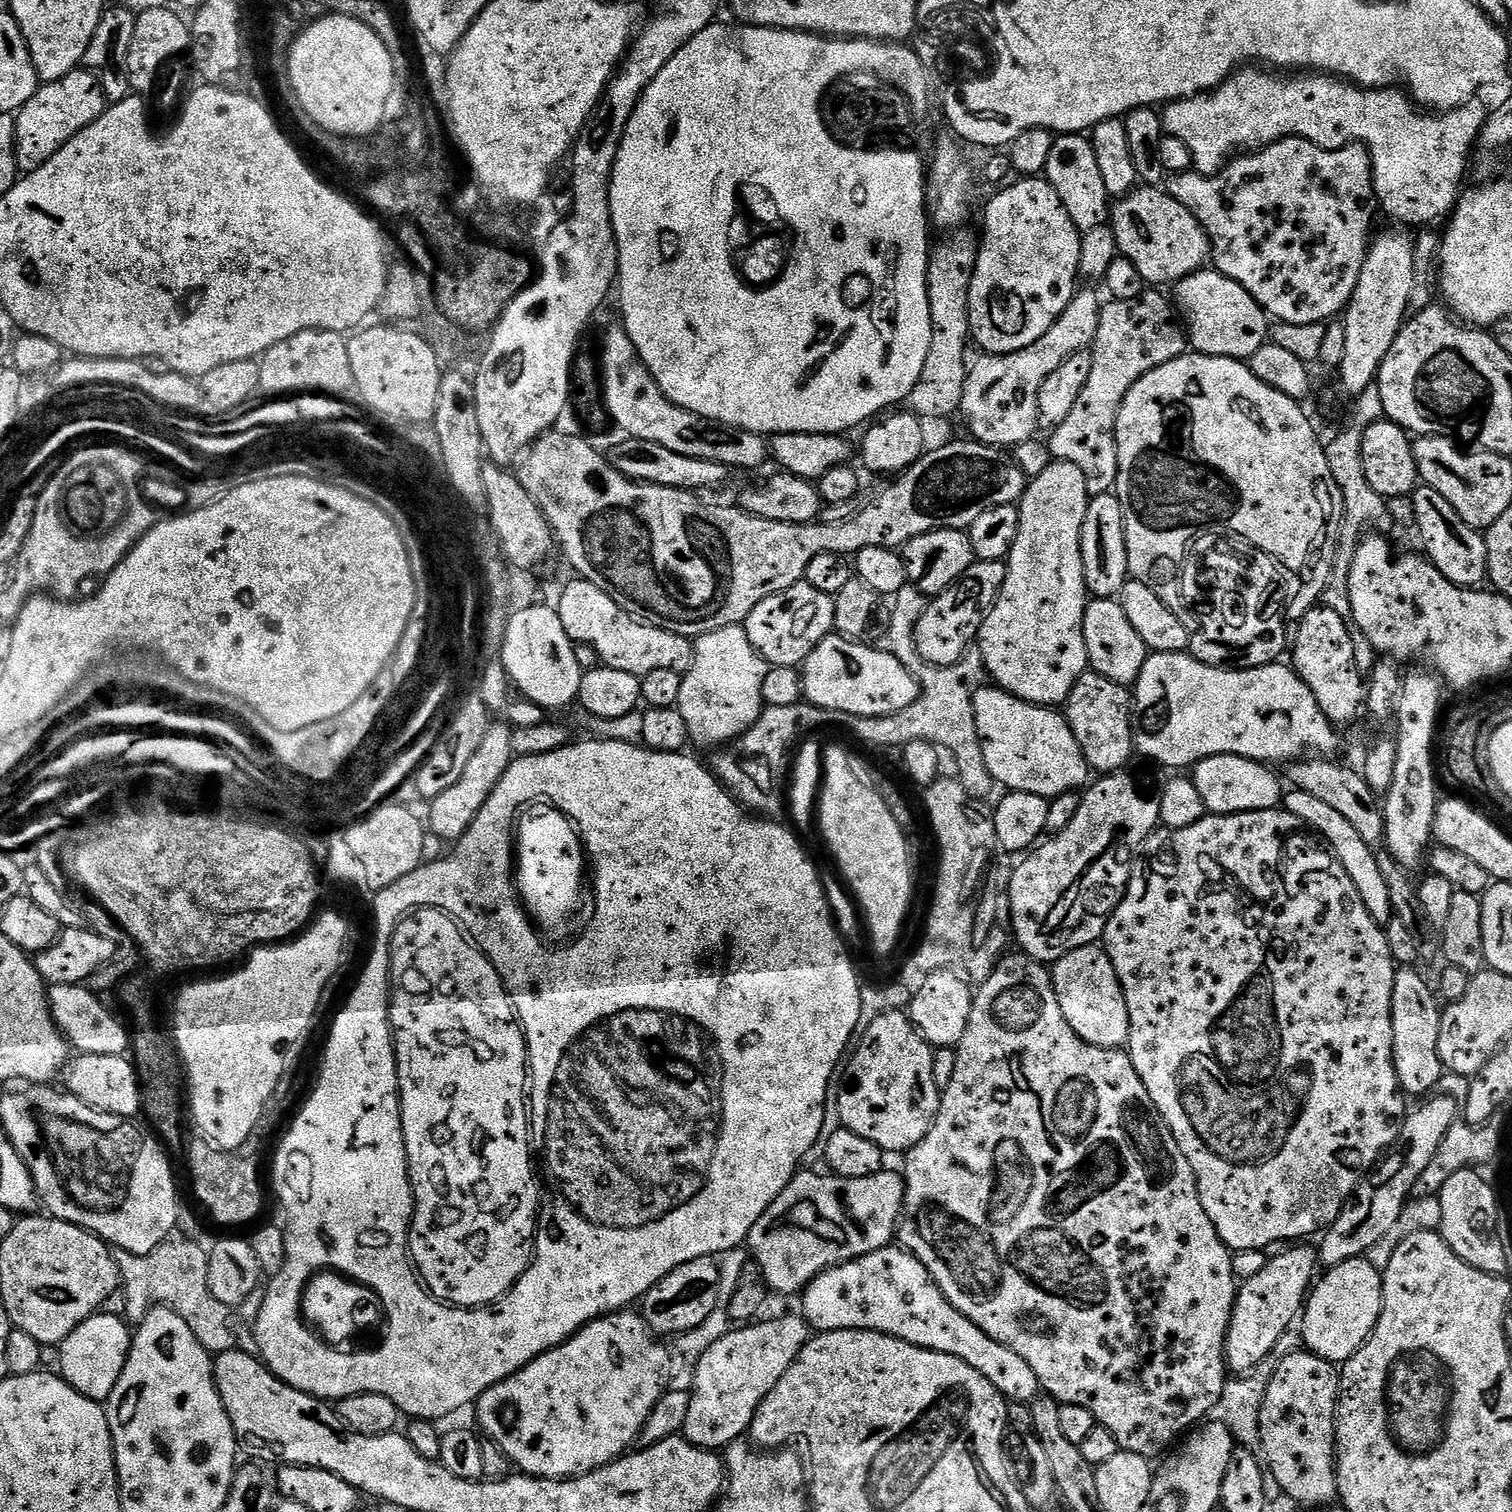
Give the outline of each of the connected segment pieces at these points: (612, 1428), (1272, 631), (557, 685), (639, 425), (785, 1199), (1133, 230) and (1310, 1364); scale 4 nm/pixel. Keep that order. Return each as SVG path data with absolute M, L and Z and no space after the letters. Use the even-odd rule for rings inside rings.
M621 1310L605 1314L599 1316L596 1320L590 1321L589 1324L585 1324L579 1332L574 1333L563 1344L558 1345L556 1348L551 1348L549 1352L542 1354L538 1358L534 1358L534 1362L530 1362L522 1370L518 1370L514 1375L508 1376L502 1382L490 1386L490 1390L486 1390L480 1395L480 1399L474 1405L476 1420L480 1423L481 1428L479 1428L479 1431L487 1439L494 1441L508 1456L509 1461L515 1467L516 1464L520 1467L517 1469L523 1475L538 1476L542 1480L570 1480L574 1476L584 1476L588 1472L598 1470L602 1466L613 1464L615 1460L619 1460L621 1456L625 1455L637 1443L640 1431L644 1428L646 1418L650 1418L654 1406L666 1391L670 1352L667 1347L663 1348L660 1344L651 1344L648 1341L648 1336L650 1337L650 1329L645 1324L643 1315L636 1313L635 1316L632 1310Z
M1232 612L1232 620L1220 628L1213 617L1206 625L1199 625L1191 633L1188 641L1188 652L1198 662L1211 668L1224 668L1228 672L1246 668L1261 668L1267 664L1275 664L1285 655L1290 644L1290 632L1284 629L1286 616L1252 616L1248 620L1248 612L1244 616L1236 616Z
M533 602L528 608L512 614L507 617L504 629L502 663L515 691L525 701L545 710L561 710L575 703L580 694L582 667L576 657L577 645L566 634L555 607L547 608L540 602Z
M623 326L608 328L600 340L600 376L604 379L602 404L625 437L658 442L674 454L718 462L729 470L760 468L770 460L770 444L759 432L742 430L717 420L707 420L666 398L642 362L630 334Z
M816 1170L797 1171L786 1190L774 1198L766 1214L754 1222L754 1230L750 1230L746 1241L751 1259L764 1275L763 1283L773 1293L792 1296L796 1292L797 1295L803 1293L811 1280L828 1268L889 1247L897 1235L900 1214L904 1210L904 1178L899 1171L888 1171L870 1174L870 1178L842 1178L831 1174L819 1176Z
M1156 186L1133 188L1127 196L1119 197L1111 205L1110 223L1114 230L1114 238L1118 238L1121 256L1134 262L1134 267L1138 270L1138 274L1142 274L1145 285L1174 286L1182 278L1201 271L1209 263L1210 249L1207 234L1194 218L1194 214L1190 214L1190 210L1186 210L1186 206L1182 206L1182 202L1178 202L1167 190L1161 190Z
M1307 1350L1295 1352L1293 1356L1287 1356L1274 1370L1270 1378L1270 1386L1266 1390L1266 1398L1262 1402L1262 1414L1260 1415L1260 1438L1263 1448L1262 1460L1266 1465L1270 1476L1277 1480L1278 1486L1284 1494L1294 1498L1294 1502L1308 1508L1320 1508L1323 1504L1328 1504L1331 1500L1337 1499L1336 1494L1336 1402L1340 1399L1340 1378L1338 1375L1337 1365L1332 1364L1329 1360L1323 1360L1321 1356L1313 1356Z

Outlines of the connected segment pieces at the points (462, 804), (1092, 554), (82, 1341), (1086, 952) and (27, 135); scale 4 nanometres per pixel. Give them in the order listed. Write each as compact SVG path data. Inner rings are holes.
M504 722L489 723L486 738L482 738L482 746L478 746L474 758L470 758L462 778L458 778L458 782L454 782L450 790L442 790L442 794L438 794L438 798L434 798L427 805L426 824L430 831L445 842L459 842L462 834L466 834L470 822L478 818L478 810L486 806L486 798L490 798L494 786L498 786L502 774L506 774L513 759L512 728Z
M1112 492L1089 499L1086 522L1082 522L1082 562L1089 593L1096 598L1119 597L1122 586L1130 579L1126 554L1126 530L1122 502Z
M99 1312L84 1320L58 1346L60 1375L84 1397L100 1403L107 1401L119 1378L132 1337L129 1325L120 1316L106 1313Z
M1096 944L1070 950L1061 960L1055 961L1051 969L1052 984L1058 994L1058 1006L1066 1014L1066 1022L1088 1044L1099 1048L1123 1049L1130 1034L1130 1014L1126 1010L1126 998L1114 974L1114 966L1107 952Z
M77 70L57 80L41 83L34 98L15 113L16 157L21 173L33 172L50 162L50 158L54 158L74 134L86 130L90 122L100 117L105 107L104 91L93 72Z

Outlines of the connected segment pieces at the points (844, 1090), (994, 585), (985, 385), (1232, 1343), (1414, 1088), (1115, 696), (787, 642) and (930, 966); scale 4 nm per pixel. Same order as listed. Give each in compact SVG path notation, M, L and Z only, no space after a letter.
M907 1011L887 1012L874 1018L874 1026L866 1030L862 1042L851 1053L852 1065L848 1072L852 1075L852 1084L841 1083L838 1094L840 1123L854 1134L862 1134L874 1146L883 1148L885 1153L900 1152L907 1154L932 1128L940 1109L942 1090L934 1082L932 1065L933 1047L920 1035L912 1024L912 1017Z
M977 560L964 577L950 585L941 596L931 597L916 627L916 649L927 664L951 668L965 659L964 651L977 643L982 622L1004 585L1007 569L1004 560Z
M1077 291L1054 326L1050 326L1038 342L1005 356L981 355L981 360L969 367L960 412L972 431L969 432L971 439L1008 450L1011 444L1024 444L1038 432L1038 390L1042 390L1042 382L1046 382L1066 358L1091 349L1098 334L1101 307L1102 300L1094 293Z
M1288 1246L1285 1252L1273 1255L1267 1266L1254 1278L1243 1281L1236 1294L1236 1305L1230 1318L1228 1337L1224 1343L1224 1358L1233 1373L1254 1370L1274 1350L1274 1342L1282 1338L1297 1323L1308 1293L1317 1279L1318 1252L1315 1247Z
M1404 966L1397 971L1392 995L1394 1070L1398 1074L1400 1091L1408 1098L1424 1098L1435 1093L1439 1089L1436 1087L1439 1086L1440 1079L1446 1076L1442 1058L1438 1058L1438 1026L1442 1004L1433 985L1431 988L1424 981L1423 974L1415 972L1416 970L1415 967Z
M1087 671L1078 678L1074 690L1066 701L1066 719L1078 746L1086 758L1089 769L1096 774L1107 774L1127 769L1134 757L1132 742L1133 693L1125 685L1114 682L1102 674Z
M801 582L782 590L778 594L770 594L770 598L762 598L754 610L745 618L742 627L754 650L768 662L778 668L796 668L803 665L804 659L816 649L835 629L835 599L822 590L814 590L806 582Z
M937 778L933 784L931 784L928 788L923 789L922 796L924 796L924 808L928 811L928 820L932 823L932 832L936 835L936 844L940 847L940 873L936 876L936 897L932 900L932 909L928 912L928 921L924 924L924 937L920 940L920 945L916 948L916 953L912 956L912 961L909 962L908 968L912 972L917 972L917 977L923 978L925 976L929 976L930 974L934 974L935 972L946 972L949 970L955 970L961 974L963 974L973 985L979 986L983 984L986 978L990 978L990 974L992 971L996 969L997 964L1000 963L1002 957L1009 951L1008 948L1008 940L1010 944L1010 937L1012 936L1012 915L1010 914L1010 894L1008 893L1008 881L1010 879L1010 864L1007 864L1004 860L999 860L996 857L996 852L999 853L1001 851L1000 843L998 842L998 834L994 830L994 822L992 821L992 812L989 809L984 809L985 805L981 803L981 801L975 800L974 798L970 798L970 794L966 794L966 790L962 787L959 782L959 779L951 778L952 780L944 780L945 778Z

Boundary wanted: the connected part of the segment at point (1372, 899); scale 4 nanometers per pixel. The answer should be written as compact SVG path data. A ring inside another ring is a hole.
M1295 790L1289 793L1289 796L1287 793L1282 800L1284 811L1294 814L1294 818L1302 818L1302 822L1309 824L1317 834L1324 838L1332 847L1332 853L1336 855L1338 862L1342 862L1346 874L1350 874L1350 882L1354 882L1354 887L1358 890L1358 898L1362 898L1362 906L1370 910L1370 918L1374 918L1374 922L1378 925L1388 925L1394 918L1392 888L1388 885L1383 870L1380 869L1380 860L1376 857L1377 849L1366 846L1362 834L1358 834L1358 830L1354 830L1352 823L1347 818L1342 818L1342 814L1338 814L1338 810L1333 810L1327 802L1314 798L1314 794Z

